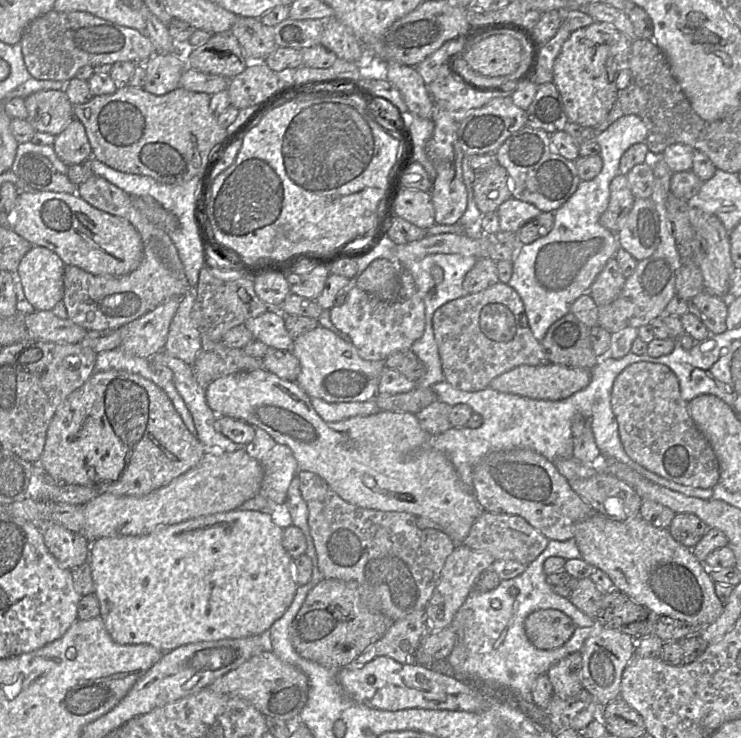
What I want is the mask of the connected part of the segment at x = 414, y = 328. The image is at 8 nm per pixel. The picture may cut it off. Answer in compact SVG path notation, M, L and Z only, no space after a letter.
M402 269L400 273L400 291L394 301L377 299L355 284L351 284L343 292L346 292L346 300L330 309L330 320L351 338L363 359L384 362L394 352L411 349L414 342L423 335L425 304L408 270Z

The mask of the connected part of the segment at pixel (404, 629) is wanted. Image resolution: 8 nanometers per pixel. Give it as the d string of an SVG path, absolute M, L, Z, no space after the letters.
M425 611L413 612L394 621L381 639L346 667L363 666L381 656L390 657L401 664L412 664L415 651L427 632Z

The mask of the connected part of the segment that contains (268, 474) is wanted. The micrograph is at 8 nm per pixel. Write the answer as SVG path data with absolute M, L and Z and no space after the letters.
M254 429L253 441L244 447L259 461L264 471L259 494L268 501L283 504L287 498L288 487L299 472L297 461L288 446L277 443L263 429Z

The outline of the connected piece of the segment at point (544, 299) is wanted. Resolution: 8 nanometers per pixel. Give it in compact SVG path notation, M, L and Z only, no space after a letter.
M636 115L619 118L597 135L596 143L600 146L599 156L603 162L601 172L592 180L581 181L575 193L554 211L554 226L546 236L530 244L525 244L516 251L512 261L513 273L507 285L512 287L521 297L529 327L538 341L544 338L553 323L570 313L570 308L576 299L590 291L592 284L607 261L614 258L616 252L620 249L617 235L604 228L599 219L608 207L610 183L619 174L619 163L622 155L632 145L646 143L646 138L647 128L642 119Z

